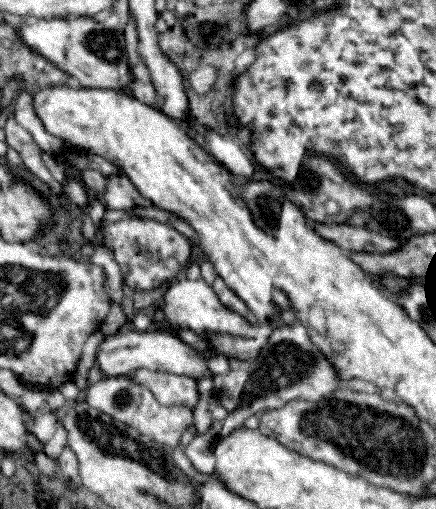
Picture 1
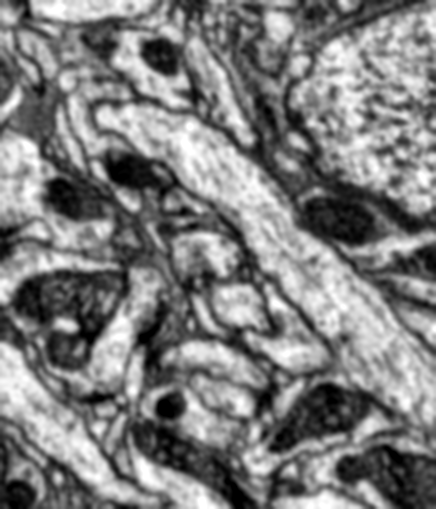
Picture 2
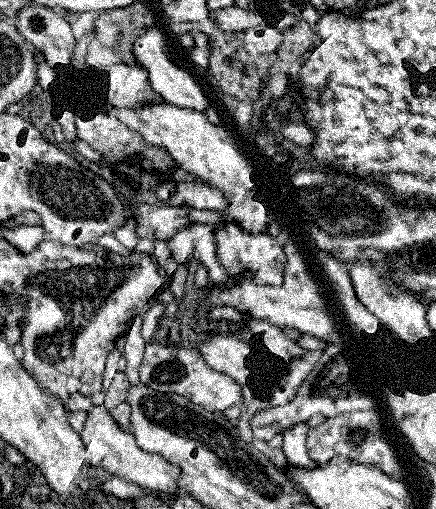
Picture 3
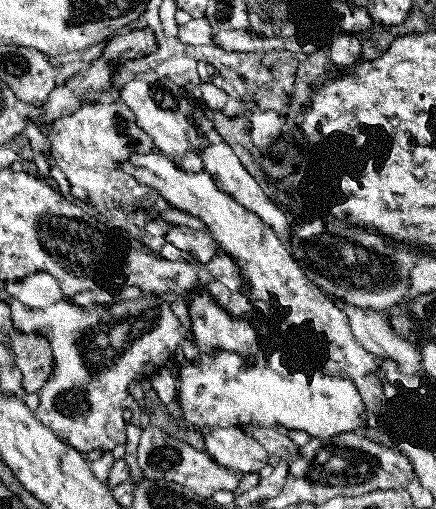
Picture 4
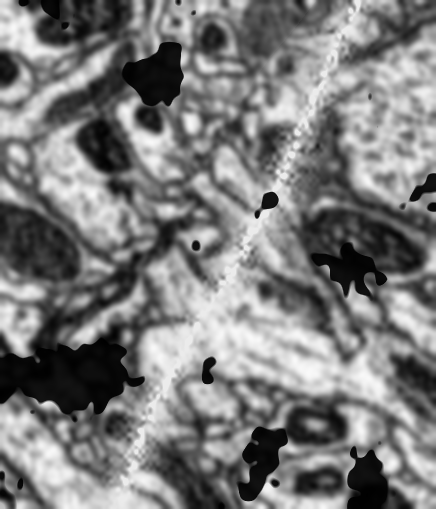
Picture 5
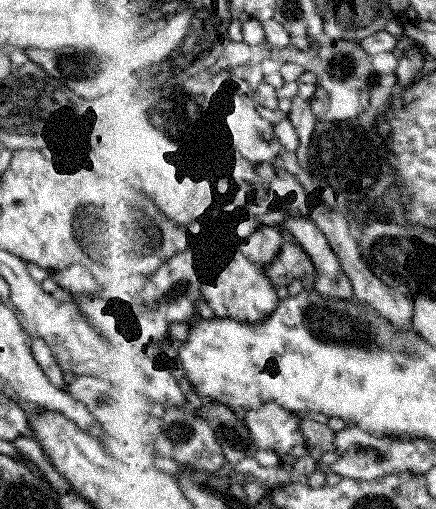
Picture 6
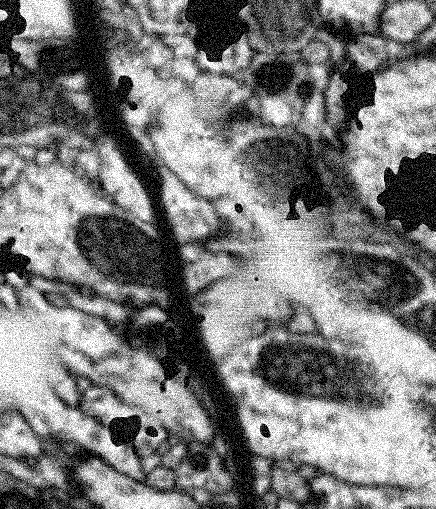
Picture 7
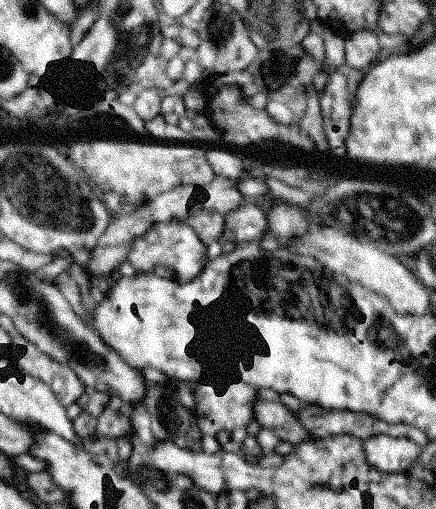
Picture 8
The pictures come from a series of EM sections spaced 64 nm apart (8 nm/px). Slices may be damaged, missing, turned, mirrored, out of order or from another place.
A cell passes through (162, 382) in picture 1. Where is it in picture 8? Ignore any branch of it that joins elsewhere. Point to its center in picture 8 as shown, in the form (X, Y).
(220, 403)

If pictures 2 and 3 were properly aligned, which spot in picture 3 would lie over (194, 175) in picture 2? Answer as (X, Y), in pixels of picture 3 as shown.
(201, 167)

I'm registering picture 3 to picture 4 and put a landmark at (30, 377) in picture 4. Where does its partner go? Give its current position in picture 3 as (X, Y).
(14, 324)

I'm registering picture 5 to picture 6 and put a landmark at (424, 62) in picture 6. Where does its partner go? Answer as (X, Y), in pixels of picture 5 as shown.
(381, 40)

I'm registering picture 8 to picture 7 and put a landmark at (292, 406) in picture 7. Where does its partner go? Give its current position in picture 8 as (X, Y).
(264, 323)

